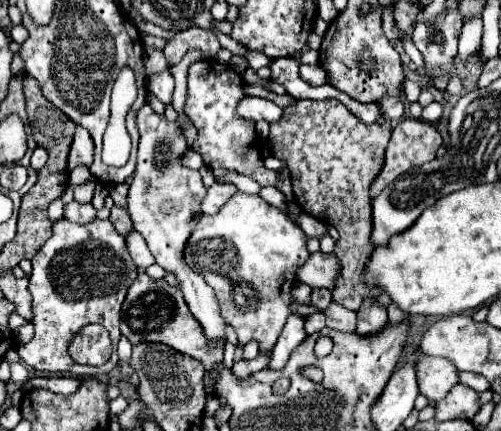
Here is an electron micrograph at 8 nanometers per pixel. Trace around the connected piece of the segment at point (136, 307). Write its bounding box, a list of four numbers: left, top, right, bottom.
[121,273,225,395]

